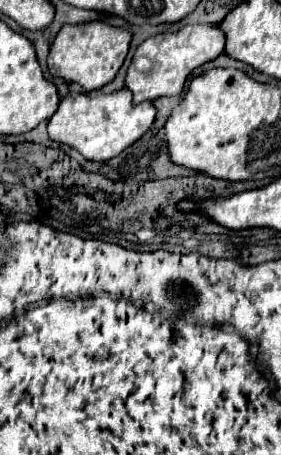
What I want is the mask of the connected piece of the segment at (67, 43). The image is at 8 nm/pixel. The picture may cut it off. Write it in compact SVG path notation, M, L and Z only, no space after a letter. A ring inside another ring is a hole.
M101 20L87 24L65 24L53 40L51 52L47 56L49 74L67 82L77 82L85 90L97 90L115 78L129 52L129 42L131 34L127 30L113 28Z

